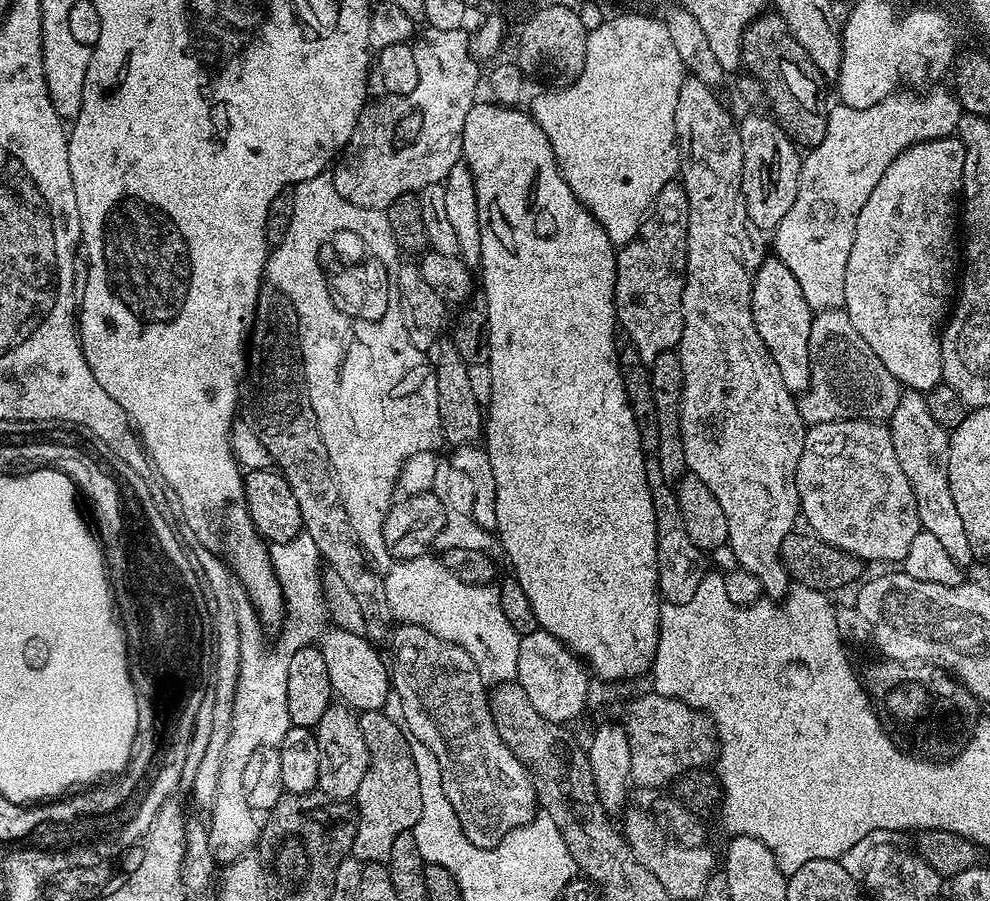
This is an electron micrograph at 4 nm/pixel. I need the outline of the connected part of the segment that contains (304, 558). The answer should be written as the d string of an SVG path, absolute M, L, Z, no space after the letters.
M301 534L285 544L271 545L270 551L286 605L286 619L282 624L284 633L276 648L268 648L264 641L265 629L252 603L246 598L236 601L240 669L236 696L232 700L232 729L230 738L226 738L226 754L222 754L218 790L210 805L212 817L206 820L208 845L212 847L212 855L224 866L234 863L257 847L262 824L258 813L252 809L250 802L246 802L242 774L246 774L246 762L250 762L250 754L254 754L254 750L278 746L282 738L286 738L286 730L292 727L290 710L286 710L286 670L290 670L290 658L294 650L319 641L326 628L322 557L318 546L314 546L308 535Z

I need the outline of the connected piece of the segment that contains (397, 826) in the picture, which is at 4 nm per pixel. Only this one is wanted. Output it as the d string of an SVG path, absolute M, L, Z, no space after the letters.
M383 710L360 712L359 718L362 734L366 738L370 762L366 770L366 778L362 778L362 786L358 786L354 797L356 837L352 843L351 855L361 862L384 862L390 854L390 846L394 846L394 838L398 838L398 834L415 829L418 818L422 814L422 786L418 782L418 770L410 754L409 737L405 729L395 724Z

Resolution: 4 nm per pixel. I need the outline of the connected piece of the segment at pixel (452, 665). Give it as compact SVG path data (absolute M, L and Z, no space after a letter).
M401 623L391 633L391 644L390 684L395 695L402 698L403 727L410 733L411 739L421 740L438 758L442 790L450 806L454 806L454 814L458 814L464 836L470 838L474 846L492 848L513 830L532 821L538 812L538 801L528 771L522 762L518 762L518 758L514 758L510 746L502 742L494 726L488 709L489 689L486 681L481 678L478 666L474 666L474 658L470 658L462 646L454 646L438 638L438 634L423 628L421 624Z

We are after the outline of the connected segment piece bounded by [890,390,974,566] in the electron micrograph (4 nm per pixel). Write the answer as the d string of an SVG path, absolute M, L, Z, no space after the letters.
M911 390L901 391L898 406L894 406L890 427L894 454L898 454L898 462L902 462L902 474L910 478L910 490L914 490L921 529L934 534L934 538L938 538L938 542L945 547L950 558L954 558L954 562L968 566L974 560L970 538L966 538L966 530L962 530L958 506L954 506L954 494L950 494L950 432L930 414L925 393Z

